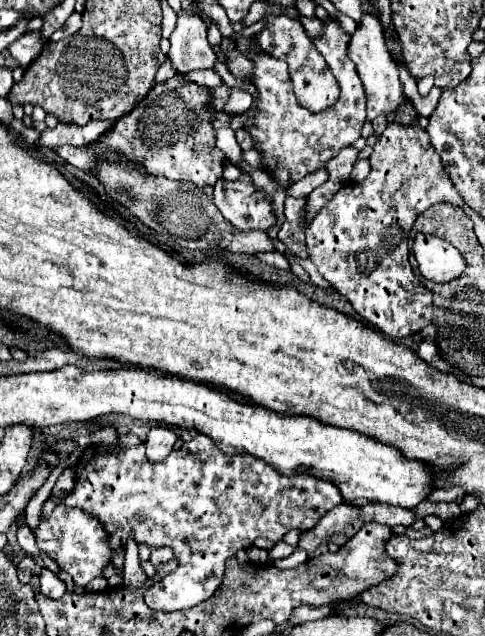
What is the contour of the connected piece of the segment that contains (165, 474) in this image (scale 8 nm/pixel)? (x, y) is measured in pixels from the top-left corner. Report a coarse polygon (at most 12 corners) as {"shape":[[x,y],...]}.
{"shape":[[204,434],[160,462],[94,444],[66,506],[114,552],[170,546],[146,590],[208,600],[258,536],[310,530],[334,484],[228,456]]}

